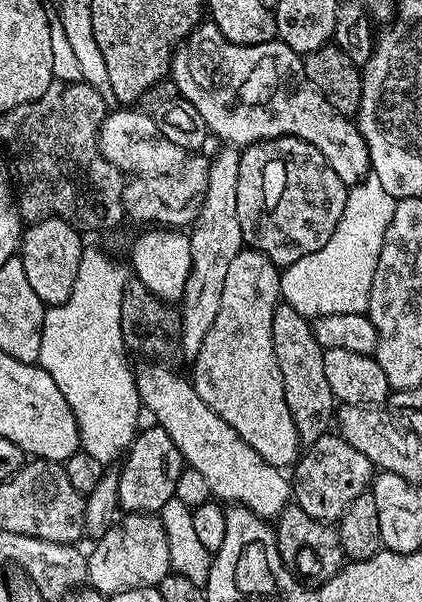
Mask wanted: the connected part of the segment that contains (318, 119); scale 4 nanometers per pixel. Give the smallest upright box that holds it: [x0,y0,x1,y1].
[170,22,369,186]

